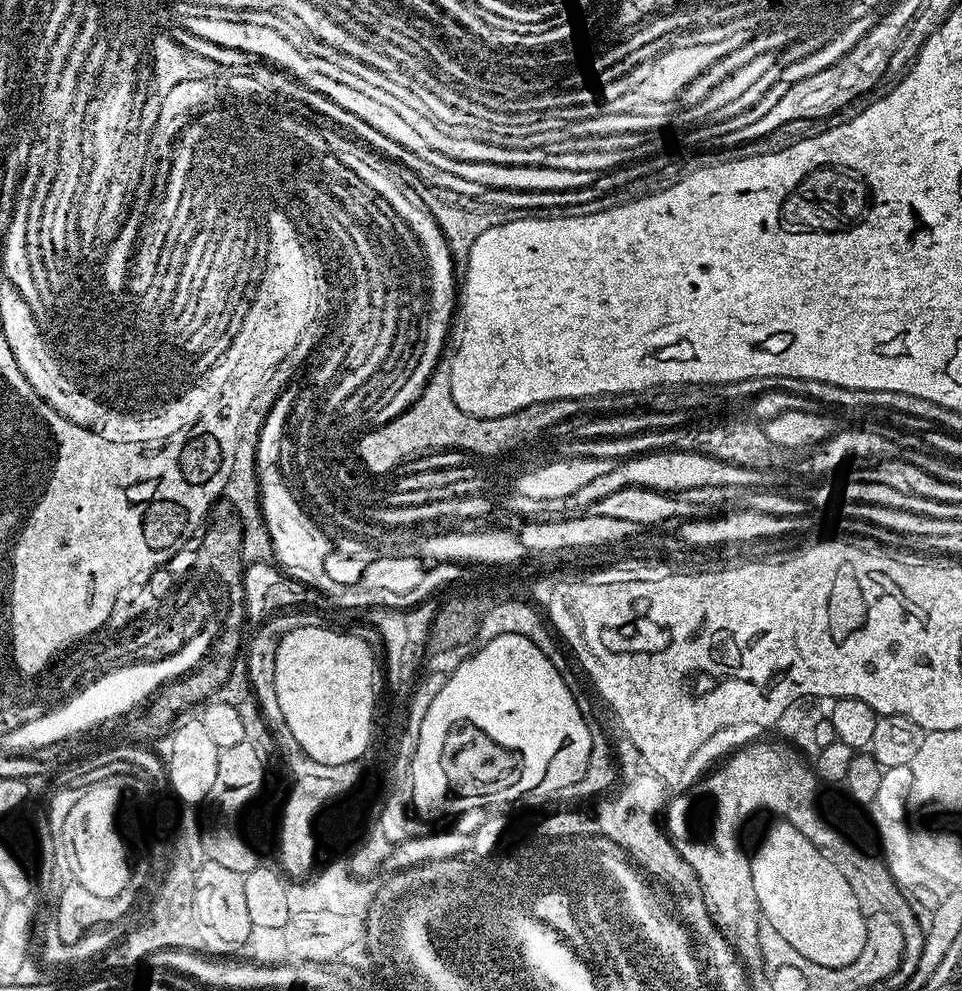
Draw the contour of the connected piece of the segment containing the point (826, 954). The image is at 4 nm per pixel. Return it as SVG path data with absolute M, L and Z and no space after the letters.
M776 822L765 834L756 856L751 857L754 894L758 894L763 919L772 923L773 933L790 942L790 946L794 946L810 962L832 968L850 966L866 946L867 919L835 859L823 852L824 857L819 850L818 844L806 832L799 832L793 824Z

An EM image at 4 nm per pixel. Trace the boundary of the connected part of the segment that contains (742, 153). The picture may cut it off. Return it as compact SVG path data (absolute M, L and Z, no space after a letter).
M912 20L912 23L904 29L896 49L892 51L890 62L886 66L886 70L870 92L862 94L858 98L854 98L846 106L842 106L837 112L832 112L825 118L798 118L798 122L785 122L783 126L778 126L778 130L770 130L770 134L766 134L757 140L751 140L745 144L735 144L729 148L717 148L708 150L708 160L712 160L713 166L718 166L722 162L734 162L738 158L754 158L762 154L778 154L778 150L786 150L789 146L795 146L797 142L806 142L806 138L818 138L818 134L822 134L826 127L833 128L834 126L842 126L846 122L850 122L850 118L858 118L858 114L862 114L862 110L866 110L872 105L877 98L885 96L897 82L903 78L905 72L908 71L911 63L915 60L916 55L922 50L922 46L930 38L930 34L936 32L938 23L936 20Z

